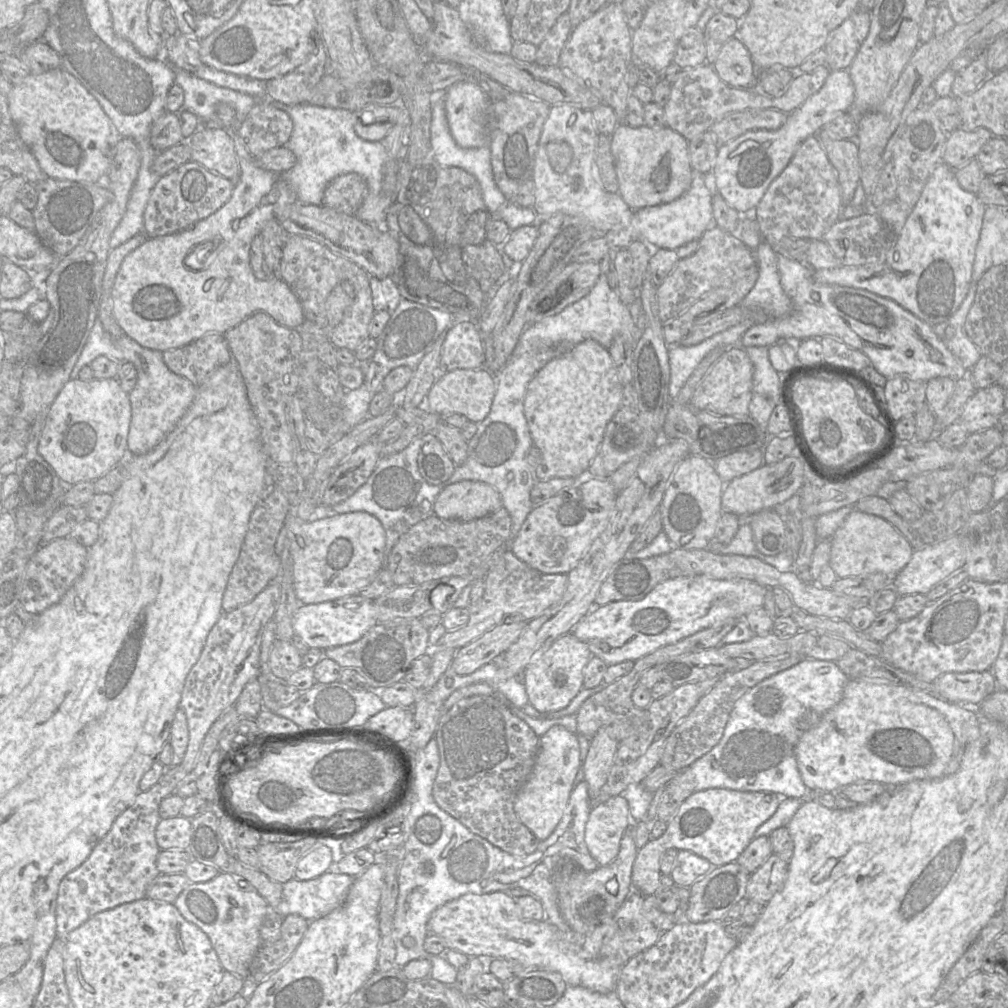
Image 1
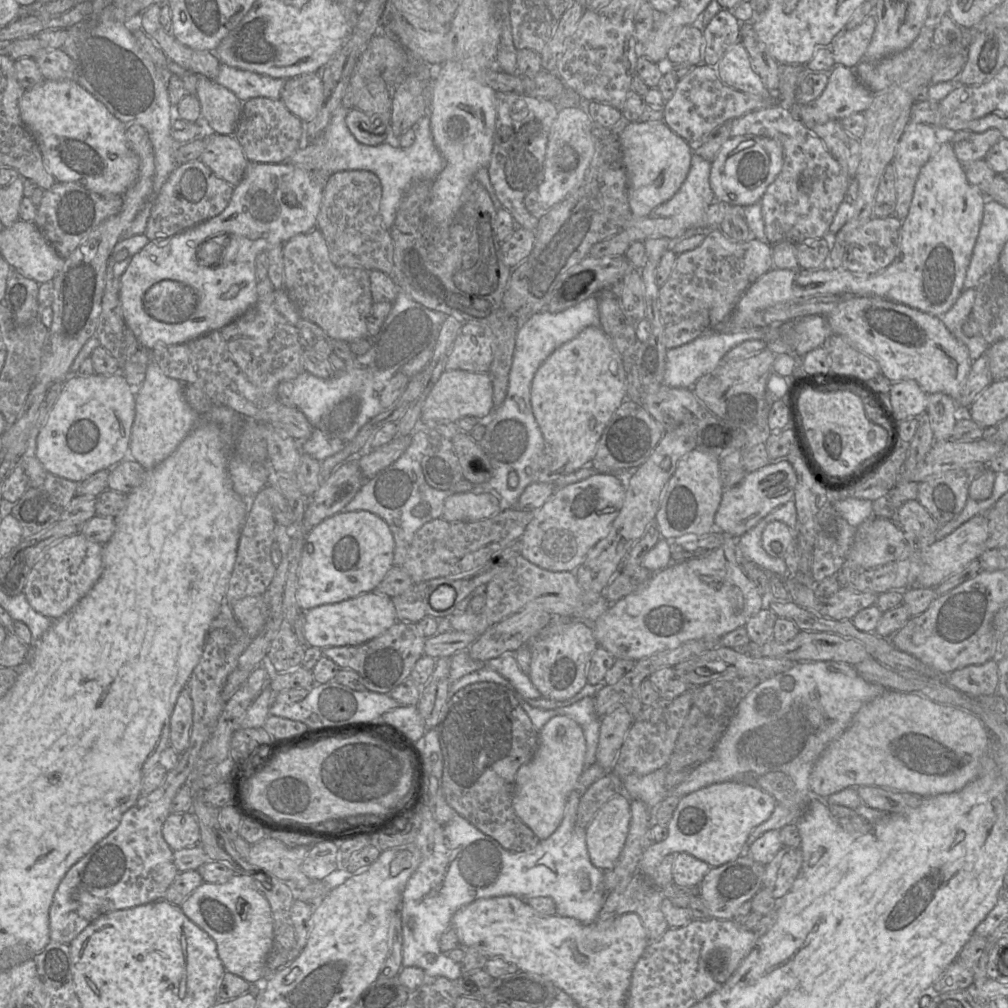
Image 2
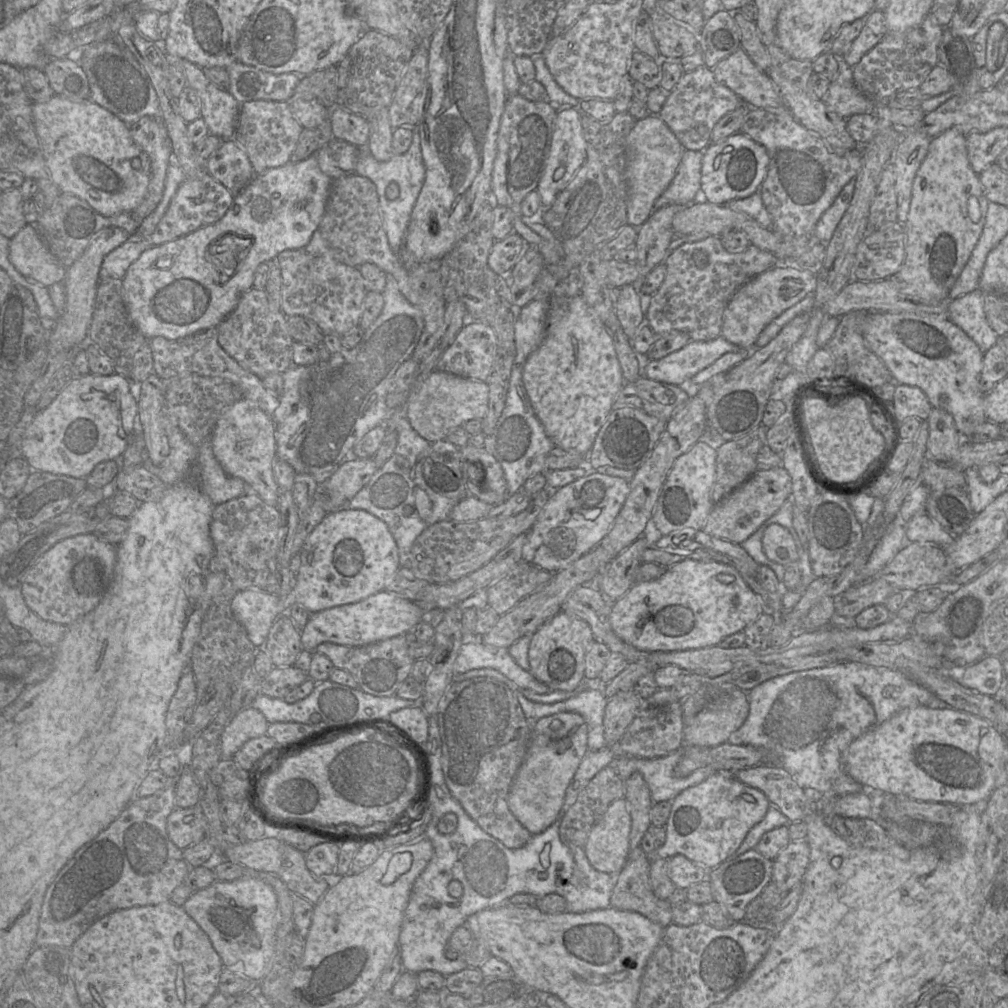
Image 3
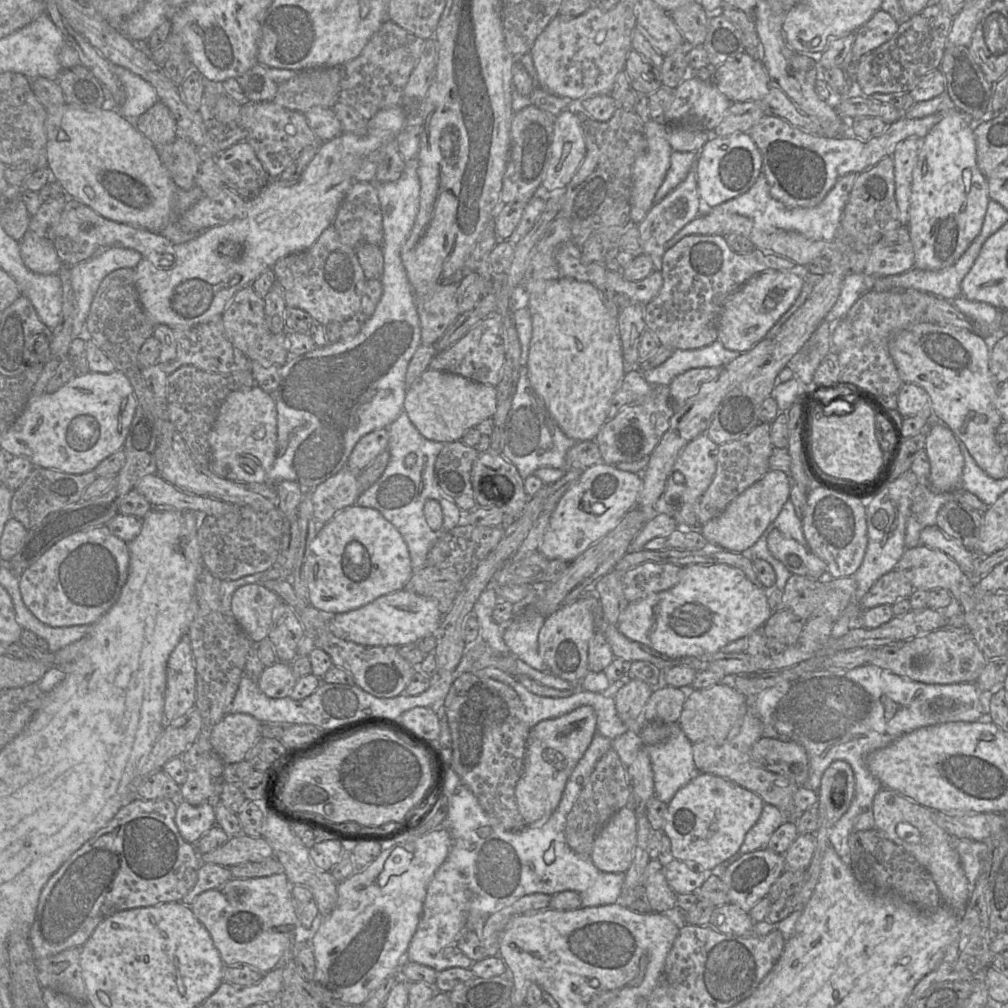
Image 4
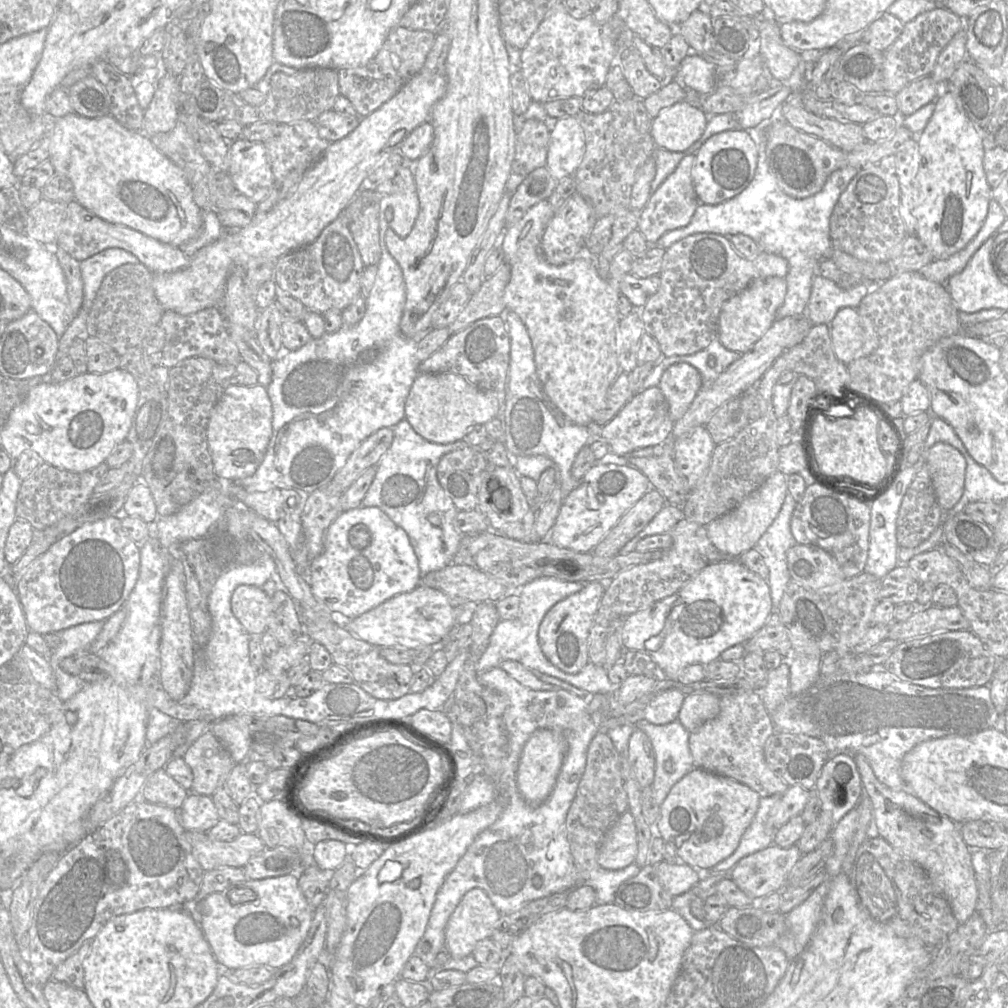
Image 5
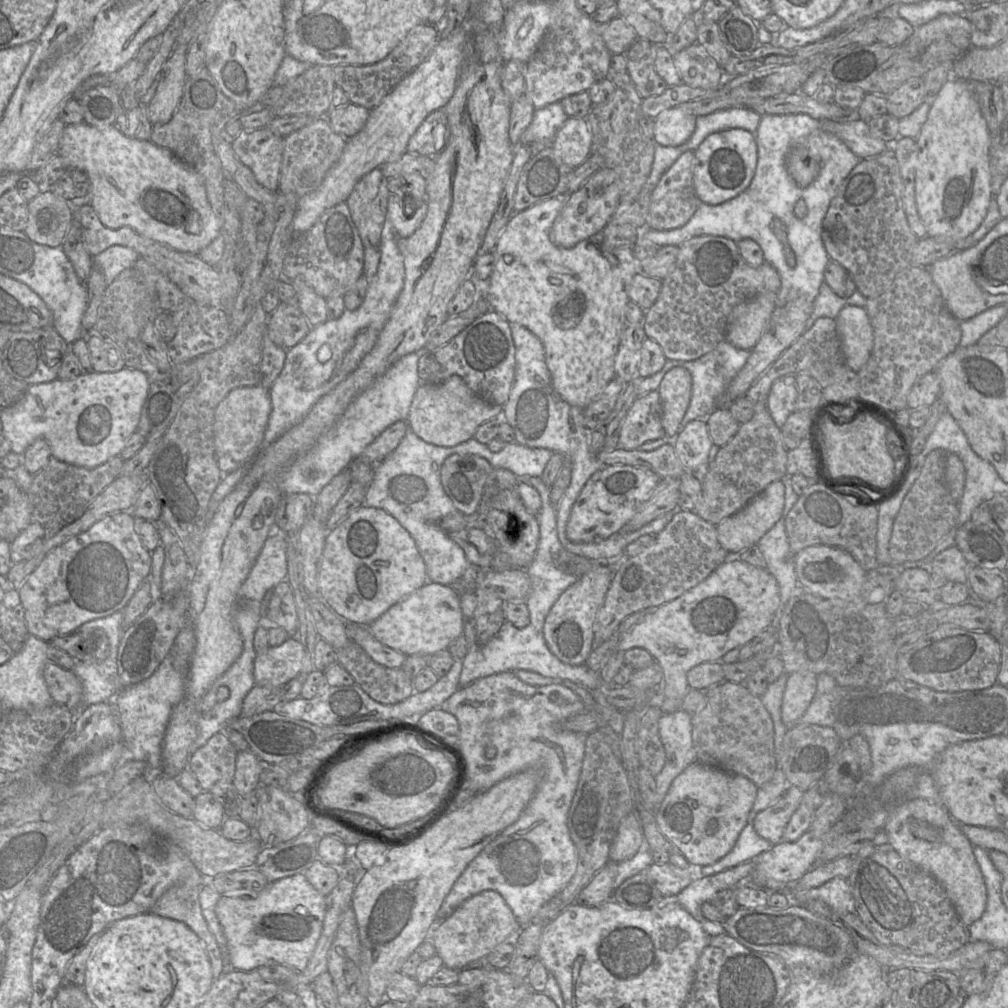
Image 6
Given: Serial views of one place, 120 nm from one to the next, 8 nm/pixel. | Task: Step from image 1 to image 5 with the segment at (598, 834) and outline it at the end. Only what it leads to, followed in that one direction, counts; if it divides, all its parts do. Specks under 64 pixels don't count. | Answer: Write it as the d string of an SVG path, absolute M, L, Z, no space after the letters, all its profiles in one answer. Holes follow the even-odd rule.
M626 811L608 830L598 850L598 865L607 870L621 870L635 862L637 850L634 817Z

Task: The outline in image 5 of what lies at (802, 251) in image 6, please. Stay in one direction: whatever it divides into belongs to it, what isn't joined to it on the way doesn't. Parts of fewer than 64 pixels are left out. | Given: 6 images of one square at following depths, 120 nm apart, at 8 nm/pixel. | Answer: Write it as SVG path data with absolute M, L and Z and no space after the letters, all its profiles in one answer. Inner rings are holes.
M767 123L746 130L754 140L757 151L757 167L752 181L737 196L716 205L699 203L690 223L664 234L657 242L665 250L685 237L699 233L713 233L730 237L736 234L749 236L761 251L778 255L787 260L789 269L785 277L787 291L782 305L776 312L776 320L788 316L801 316L808 304L812 281L818 274L822 259L829 259L831 240L830 217L833 209L849 182L859 169L847 166L830 174L822 189L816 194L797 199L785 194L777 185L766 156Z

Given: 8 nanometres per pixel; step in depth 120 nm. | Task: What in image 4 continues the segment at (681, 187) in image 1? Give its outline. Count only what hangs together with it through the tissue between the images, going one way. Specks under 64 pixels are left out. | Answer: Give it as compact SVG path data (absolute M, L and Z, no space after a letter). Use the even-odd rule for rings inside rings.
M650 119L644 123L647 149L639 156L632 166L632 188L630 196L630 219L635 225L646 217L653 206L653 199L662 185L670 167L670 158L673 152L668 141L668 126L662 119Z

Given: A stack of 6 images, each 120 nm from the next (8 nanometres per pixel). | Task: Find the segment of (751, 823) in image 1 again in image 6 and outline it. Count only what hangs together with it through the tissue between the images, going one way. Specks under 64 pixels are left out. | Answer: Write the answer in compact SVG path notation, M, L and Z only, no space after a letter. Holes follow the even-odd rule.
M694 761L673 780L655 814L656 822L660 831L675 844L690 864L707 866L732 850L747 823L757 791L758 786L745 776Z

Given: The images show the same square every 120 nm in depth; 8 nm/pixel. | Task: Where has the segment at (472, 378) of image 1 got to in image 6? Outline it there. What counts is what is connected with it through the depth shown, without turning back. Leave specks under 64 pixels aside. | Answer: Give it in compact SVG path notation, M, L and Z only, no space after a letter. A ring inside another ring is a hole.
M453 375L440 384L420 384L413 397L407 423L410 430L427 443L439 447L453 447L474 437L477 428L484 422L502 415L503 406L484 401L466 385L464 380Z

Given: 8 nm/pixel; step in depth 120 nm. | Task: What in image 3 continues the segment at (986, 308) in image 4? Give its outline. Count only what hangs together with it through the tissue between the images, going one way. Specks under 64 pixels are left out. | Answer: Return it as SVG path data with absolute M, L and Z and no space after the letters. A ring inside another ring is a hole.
M979 289L948 301L947 318L962 329L985 353L999 340L989 326L985 312L983 294Z

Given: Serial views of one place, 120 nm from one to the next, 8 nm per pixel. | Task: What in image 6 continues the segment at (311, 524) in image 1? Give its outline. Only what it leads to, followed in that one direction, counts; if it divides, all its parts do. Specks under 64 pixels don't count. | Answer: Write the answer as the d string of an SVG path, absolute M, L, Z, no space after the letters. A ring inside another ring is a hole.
M363 504L327 533L318 571L318 595L336 615L343 617L347 622L360 626L369 626L391 606L421 588L427 581L426 566L414 539L392 515L381 508L368 507Z

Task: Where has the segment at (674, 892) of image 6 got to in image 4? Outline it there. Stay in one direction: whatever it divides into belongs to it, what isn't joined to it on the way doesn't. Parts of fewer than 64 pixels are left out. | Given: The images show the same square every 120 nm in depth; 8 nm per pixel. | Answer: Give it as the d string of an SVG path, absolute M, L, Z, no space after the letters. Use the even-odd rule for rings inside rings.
M675 858L665 861L664 875L676 894L697 892L704 883L704 872L693 872L684 861Z

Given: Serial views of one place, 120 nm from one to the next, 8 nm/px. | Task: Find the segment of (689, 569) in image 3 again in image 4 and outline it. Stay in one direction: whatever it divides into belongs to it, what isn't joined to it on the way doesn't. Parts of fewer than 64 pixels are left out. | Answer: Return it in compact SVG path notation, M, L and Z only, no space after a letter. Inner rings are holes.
M694 563L682 567L679 581L670 589L653 593L628 603L616 627L628 639L644 644L670 659L700 656L718 652L739 638L747 638L761 628L771 616L767 590L753 584L738 568L719 563Z

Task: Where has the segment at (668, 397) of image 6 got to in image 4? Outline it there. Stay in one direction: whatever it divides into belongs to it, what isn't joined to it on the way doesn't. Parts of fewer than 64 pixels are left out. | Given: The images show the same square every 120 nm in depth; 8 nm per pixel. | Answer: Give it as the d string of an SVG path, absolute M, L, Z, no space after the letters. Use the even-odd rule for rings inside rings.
M707 367L707 368L694 368L687 370L686 372L677 375L669 384L669 393L670 393L670 398L674 404L674 412L675 412L675 407L681 407L690 397L694 396L700 389L700 386L708 381L711 381L714 379L721 371L721 368L716 368L716 367Z

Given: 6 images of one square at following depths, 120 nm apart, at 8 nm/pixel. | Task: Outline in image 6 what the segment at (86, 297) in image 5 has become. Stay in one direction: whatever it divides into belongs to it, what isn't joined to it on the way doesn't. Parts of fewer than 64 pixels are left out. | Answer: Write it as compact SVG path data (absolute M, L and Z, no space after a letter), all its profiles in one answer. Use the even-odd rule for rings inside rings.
M115 245L93 257L92 262L93 267L103 273L108 286L122 271L132 268L139 257L139 254L133 249Z

